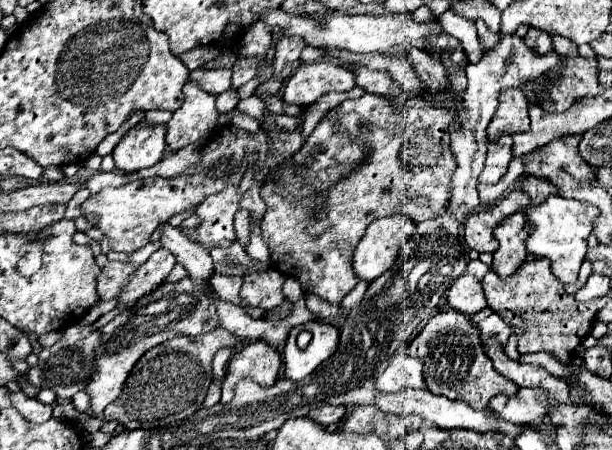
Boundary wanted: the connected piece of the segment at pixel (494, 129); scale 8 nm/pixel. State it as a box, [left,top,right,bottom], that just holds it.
[487,89,529,139]

